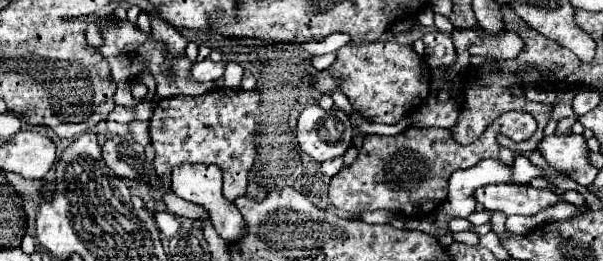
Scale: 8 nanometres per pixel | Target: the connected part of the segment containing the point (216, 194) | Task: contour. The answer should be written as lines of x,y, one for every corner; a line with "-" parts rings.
184,164
182,168
174,168
172,188
180,198
204,206
210,212
210,220
212,220
216,232
224,240
240,242
246,236
246,222
242,220
242,214
238,212
238,208
232,202
228,202
222,196
222,172
220,172
220,168
208,166
208,164

